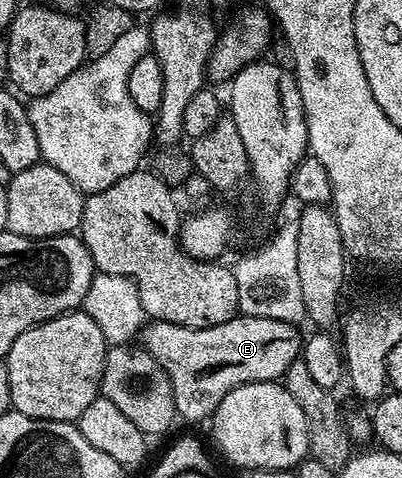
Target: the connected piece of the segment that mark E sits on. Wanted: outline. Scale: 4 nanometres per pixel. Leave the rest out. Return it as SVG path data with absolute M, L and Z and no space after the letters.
M238 315L219 327L183 327L150 320L139 333L139 344L157 360L171 379L178 418L201 421L212 418L219 403L235 387L252 381L277 381L301 355L303 333L291 321Z

